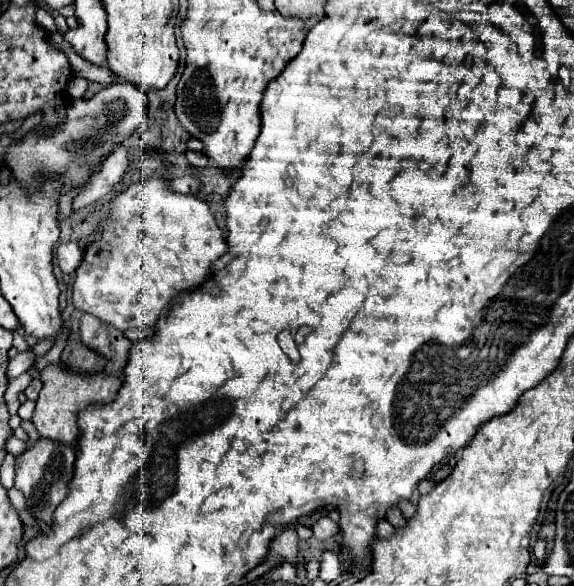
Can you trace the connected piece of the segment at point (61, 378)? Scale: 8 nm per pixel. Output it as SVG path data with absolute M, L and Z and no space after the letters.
M47 365L41 371L41 381L43 381L43 389L39 393L35 415L31 421L43 439L59 441L69 447L73 447L79 439L79 427L77 427L79 411L91 405L109 405L111 401L115 401L117 391L121 387L121 381L117 377L107 377L103 373L75 375L59 365Z

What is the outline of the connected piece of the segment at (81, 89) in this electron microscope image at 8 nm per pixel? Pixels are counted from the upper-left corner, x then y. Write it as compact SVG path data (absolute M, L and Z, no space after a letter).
M75 75L71 81L69 81L69 95L71 97L83 97L85 95L85 89L87 89L87 79Z

